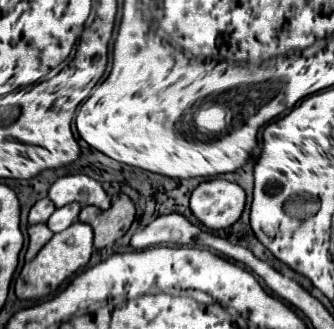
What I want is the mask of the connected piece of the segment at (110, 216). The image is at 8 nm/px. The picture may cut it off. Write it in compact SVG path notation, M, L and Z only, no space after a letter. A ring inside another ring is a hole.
M116 194L112 196L112 206L110 210L98 210L92 206L84 206L78 220L86 222L94 230L94 246L96 248L106 248L112 246L118 238L126 234L130 224L134 222L136 208L130 196L126 194Z

